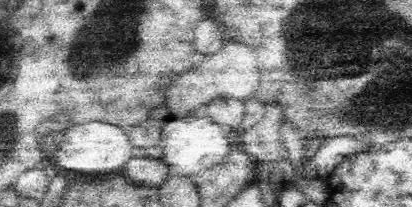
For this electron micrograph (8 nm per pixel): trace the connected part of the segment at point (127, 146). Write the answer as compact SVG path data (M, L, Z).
M100 121L69 124L62 131L59 147L53 160L57 167L86 174L121 172L123 166L133 156L133 146L128 140L126 129L114 123Z

